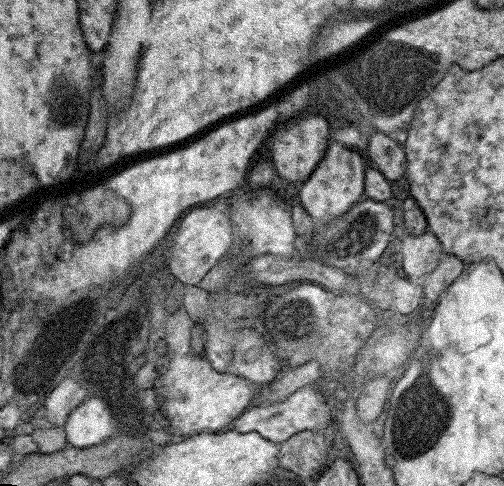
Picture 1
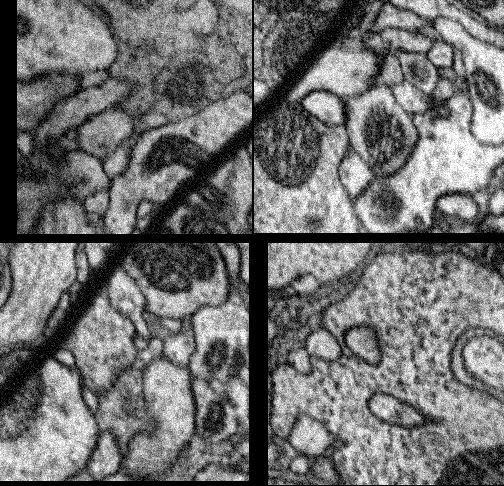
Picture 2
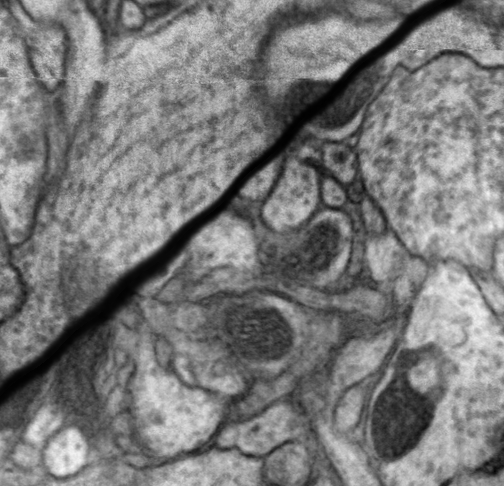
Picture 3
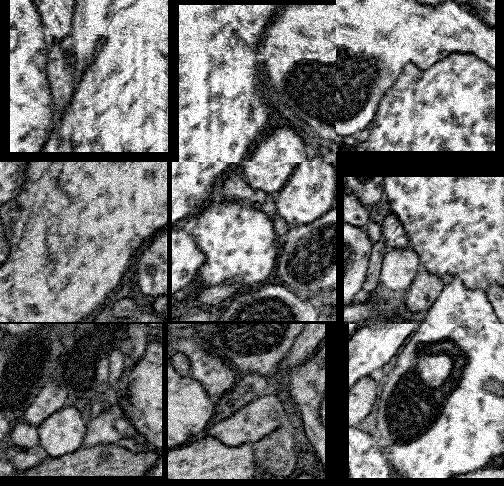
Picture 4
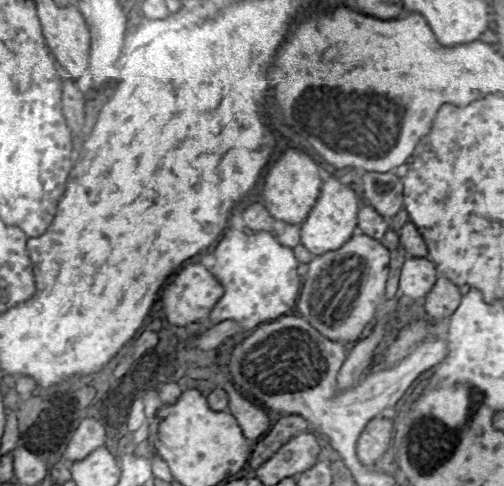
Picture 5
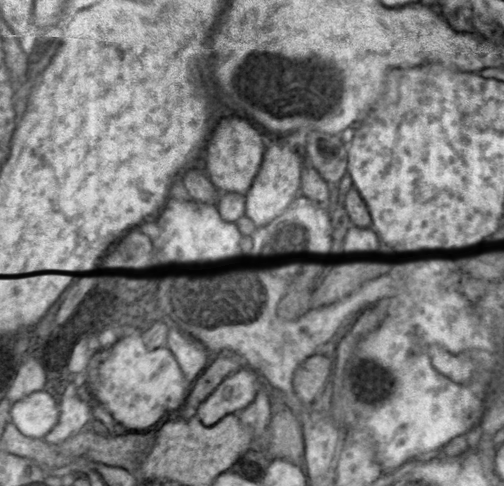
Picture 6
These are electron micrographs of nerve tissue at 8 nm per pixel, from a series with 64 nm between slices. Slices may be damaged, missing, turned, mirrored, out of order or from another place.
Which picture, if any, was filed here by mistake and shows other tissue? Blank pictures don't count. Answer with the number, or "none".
2

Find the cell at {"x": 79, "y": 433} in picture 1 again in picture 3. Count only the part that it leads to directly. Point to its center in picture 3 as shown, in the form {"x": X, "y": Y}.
{"x": 70, "y": 452}

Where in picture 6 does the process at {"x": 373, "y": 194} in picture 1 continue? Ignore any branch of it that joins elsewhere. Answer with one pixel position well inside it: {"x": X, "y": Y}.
{"x": 313, "y": 184}

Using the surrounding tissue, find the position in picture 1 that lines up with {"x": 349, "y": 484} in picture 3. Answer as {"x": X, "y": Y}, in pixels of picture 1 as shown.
{"x": 363, "y": 477}

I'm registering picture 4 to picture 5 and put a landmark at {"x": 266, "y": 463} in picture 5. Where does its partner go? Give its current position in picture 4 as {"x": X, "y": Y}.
{"x": 225, "y": 426}

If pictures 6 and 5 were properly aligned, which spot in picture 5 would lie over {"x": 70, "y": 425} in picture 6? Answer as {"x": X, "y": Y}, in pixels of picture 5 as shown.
{"x": 130, "y": 483}

